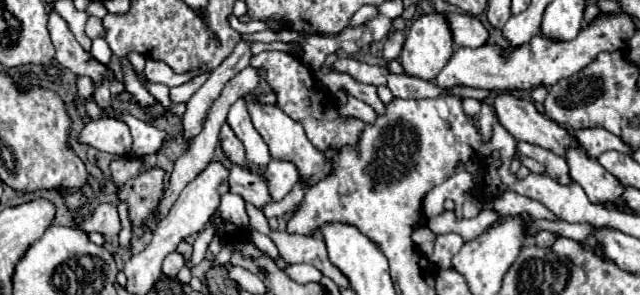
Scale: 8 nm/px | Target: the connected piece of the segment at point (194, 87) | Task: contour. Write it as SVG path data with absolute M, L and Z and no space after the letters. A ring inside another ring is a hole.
M210 72L195 77L193 80L177 87L170 88L169 96L173 103L186 103L191 96L204 84Z

